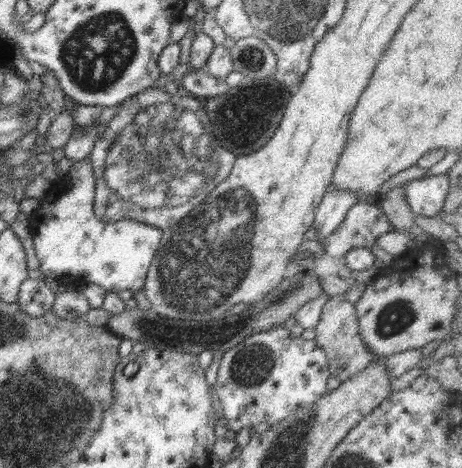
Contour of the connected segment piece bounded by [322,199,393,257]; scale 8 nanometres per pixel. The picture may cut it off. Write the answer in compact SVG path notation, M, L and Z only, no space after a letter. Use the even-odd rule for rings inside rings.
M361 199L348 210L334 234L324 238L322 245L326 254L344 257L352 248L370 249L381 234L392 230L381 206L375 203L367 204Z

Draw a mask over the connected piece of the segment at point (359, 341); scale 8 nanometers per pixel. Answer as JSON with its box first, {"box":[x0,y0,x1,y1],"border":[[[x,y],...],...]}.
{"box":[314,297,380,381],"border":[[[337,297],[326,302],[314,330],[314,341],[322,348],[329,360],[330,374],[342,381],[347,381],[358,372],[362,372],[364,368],[368,368],[372,362],[378,362],[380,359],[366,347],[364,339],[360,337],[356,308],[345,298]]]}

